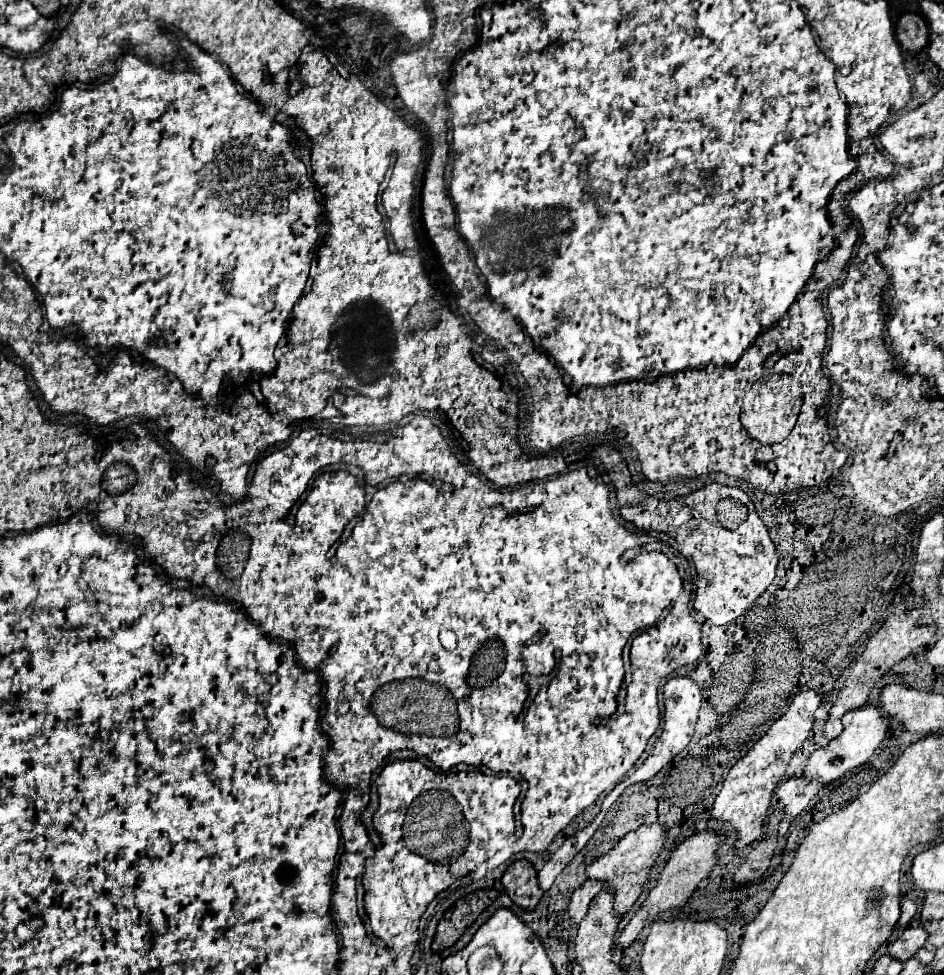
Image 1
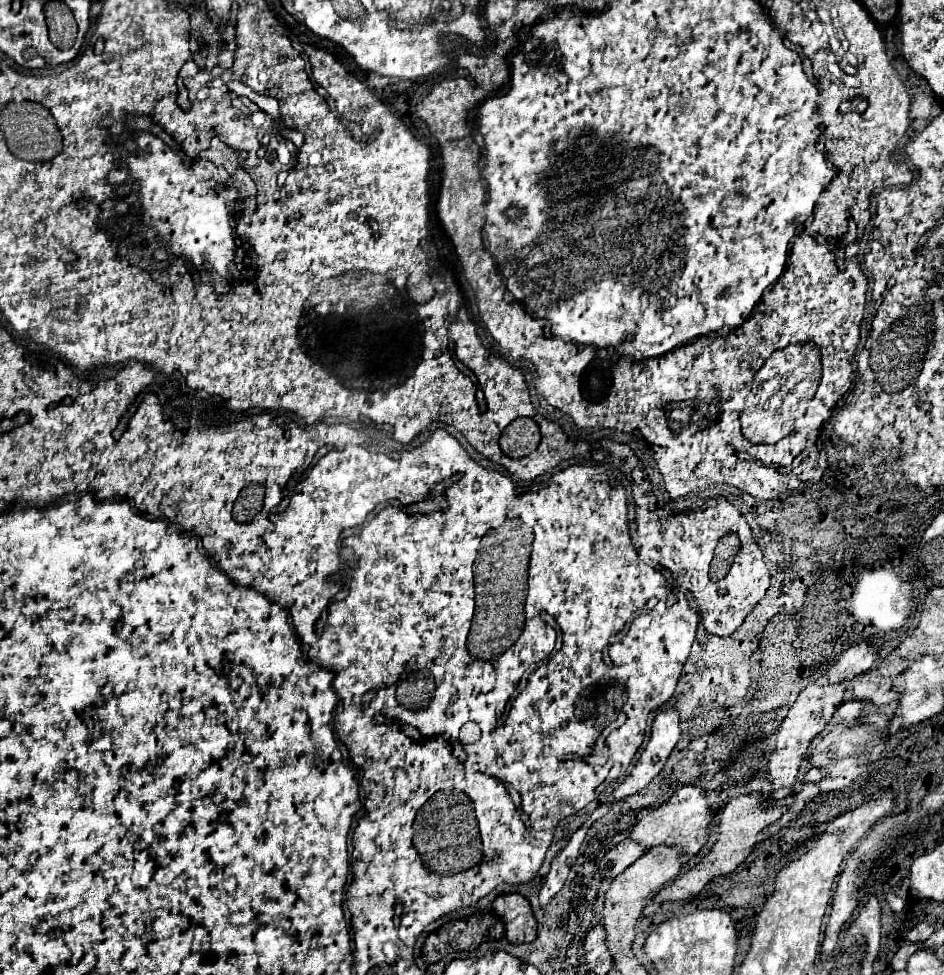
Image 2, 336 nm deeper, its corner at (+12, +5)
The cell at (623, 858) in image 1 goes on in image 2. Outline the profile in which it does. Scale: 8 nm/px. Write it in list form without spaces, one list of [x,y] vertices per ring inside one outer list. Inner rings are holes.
[[[683,785],[669,797],[667,803],[651,811],[633,827],[631,839],[647,849],[657,845],[673,845],[673,847],[679,845],[681,849],[685,849],[687,855],[697,855],[707,845],[711,819],[713,819],[713,807],[709,805],[703,789],[695,785]]]

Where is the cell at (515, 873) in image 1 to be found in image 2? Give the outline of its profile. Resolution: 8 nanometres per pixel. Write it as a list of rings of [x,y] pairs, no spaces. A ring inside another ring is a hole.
[[[499,895],[493,903],[493,913],[505,925],[509,943],[531,943],[537,937],[537,919],[523,895]]]

